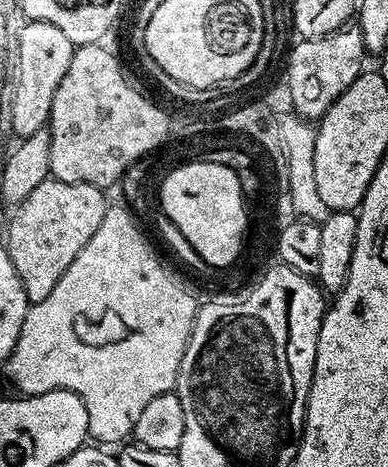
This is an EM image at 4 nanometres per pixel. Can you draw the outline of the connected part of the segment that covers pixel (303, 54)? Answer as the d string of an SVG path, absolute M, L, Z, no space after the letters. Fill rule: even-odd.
M347 24L335 34L323 38L298 40L290 50L290 59L286 62L284 79L291 89L293 113L307 120L321 120L332 108L336 99L345 92L348 84L364 73L362 57L367 57L362 33L357 25Z

